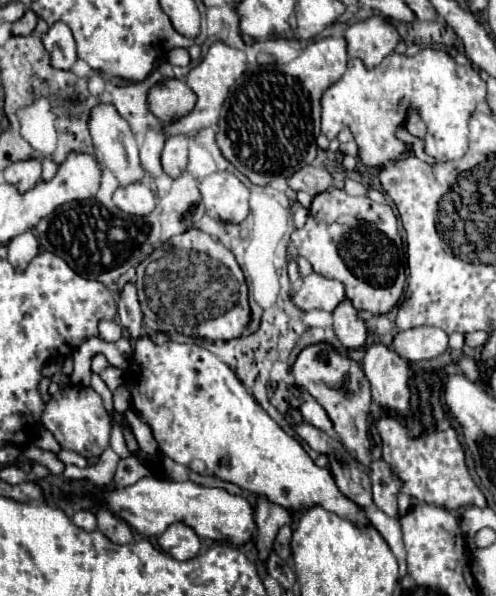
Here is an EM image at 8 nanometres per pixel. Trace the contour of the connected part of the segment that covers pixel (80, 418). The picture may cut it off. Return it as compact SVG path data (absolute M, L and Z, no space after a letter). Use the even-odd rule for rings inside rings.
M73 383L61 387L51 397L51 401L45 405L41 423L45 429L49 429L55 435L61 449L75 451L87 459L99 457L103 453L103 449L109 445L111 419L103 407L101 395L95 393L93 387L83 387L83 385L73 385Z

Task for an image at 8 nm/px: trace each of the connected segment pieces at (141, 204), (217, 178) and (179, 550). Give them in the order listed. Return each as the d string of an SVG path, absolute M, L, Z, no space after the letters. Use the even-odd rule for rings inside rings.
M133 183L129 187L119 187L113 193L115 205L129 215L149 215L157 207L155 193L145 183Z
M213 173L213 175L205 177L199 183L199 191L201 191L201 197L203 197L205 211L213 219L219 217L225 223L241 223L249 215L249 197L251 197L251 191L233 173Z
M173 523L159 537L159 547L179 561L193 559L193 555L199 555L201 539L191 527L185 527L185 523Z

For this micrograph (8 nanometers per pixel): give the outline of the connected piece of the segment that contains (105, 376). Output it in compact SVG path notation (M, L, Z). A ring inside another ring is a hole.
M107 367L105 371L101 371L101 379L107 383L111 391L115 391L123 383L123 371L117 367Z

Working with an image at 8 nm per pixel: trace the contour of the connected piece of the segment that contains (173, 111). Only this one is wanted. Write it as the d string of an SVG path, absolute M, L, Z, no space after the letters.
M165 79L151 89L149 101L153 105L155 115L163 123L173 123L189 115L189 111L193 111L197 103L197 95L191 91L187 83L179 79Z

